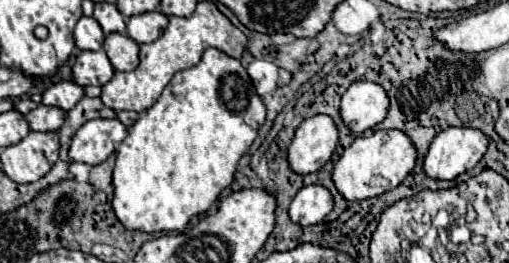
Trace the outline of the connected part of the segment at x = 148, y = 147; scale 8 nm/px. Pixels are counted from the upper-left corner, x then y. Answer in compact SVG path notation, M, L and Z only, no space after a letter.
M208 48L204 52L200 64L196 64L196 66L192 66L188 70L178 72L170 80L170 84L164 88L164 92L158 98L158 102L152 108L148 108L144 112L144 116L140 116L134 122L134 126L130 126L128 136L122 140L122 144L116 150L116 166L114 166L114 178L112 178L112 184L114 184L112 208L114 208L116 216L118 216L118 220L122 222L122 226L126 230L138 230L138 232L146 232L146 234L152 234L152 232L182 232L188 226L192 216L208 212L214 206L214 202L218 200L220 192L234 182L234 172L236 172L236 166L238 166L238 160L240 160L242 154L248 152L248 148L256 140L258 128L264 124L264 120L266 120L266 108L262 104L262 98L256 94L256 88L254 88L254 84L252 84L252 80L248 76L246 68L240 64L240 60L226 56L224 52L220 52L216 48Z

